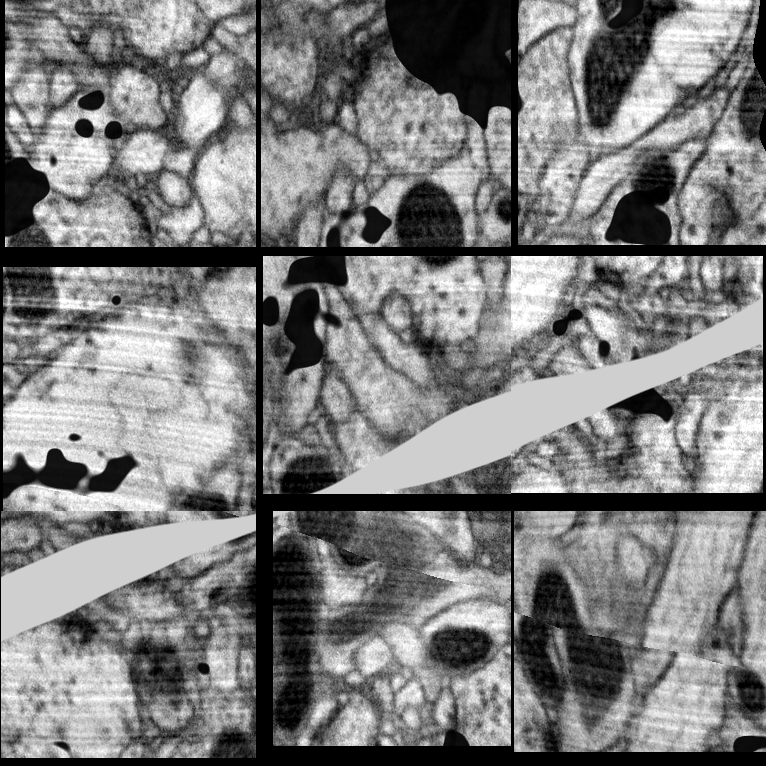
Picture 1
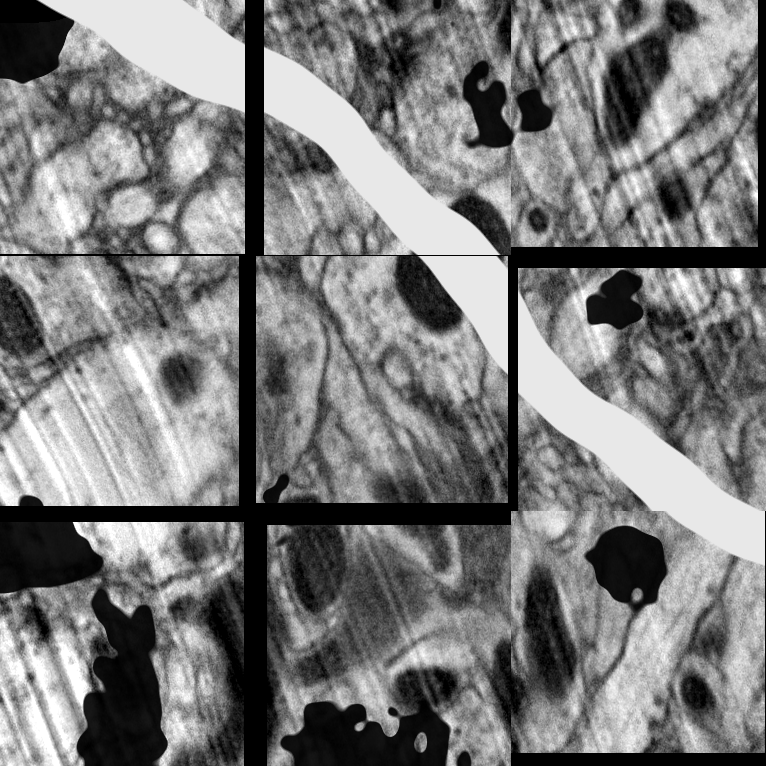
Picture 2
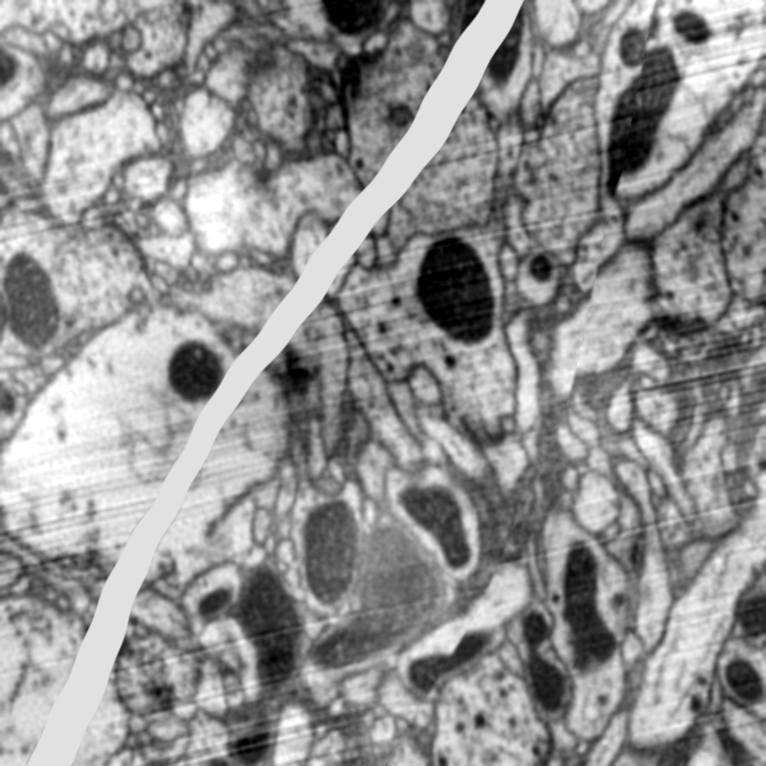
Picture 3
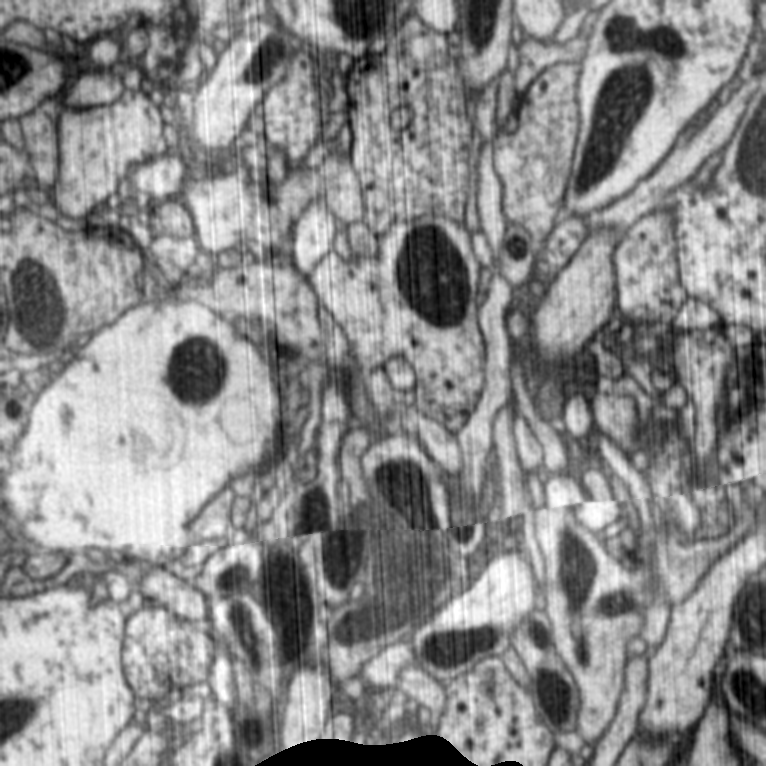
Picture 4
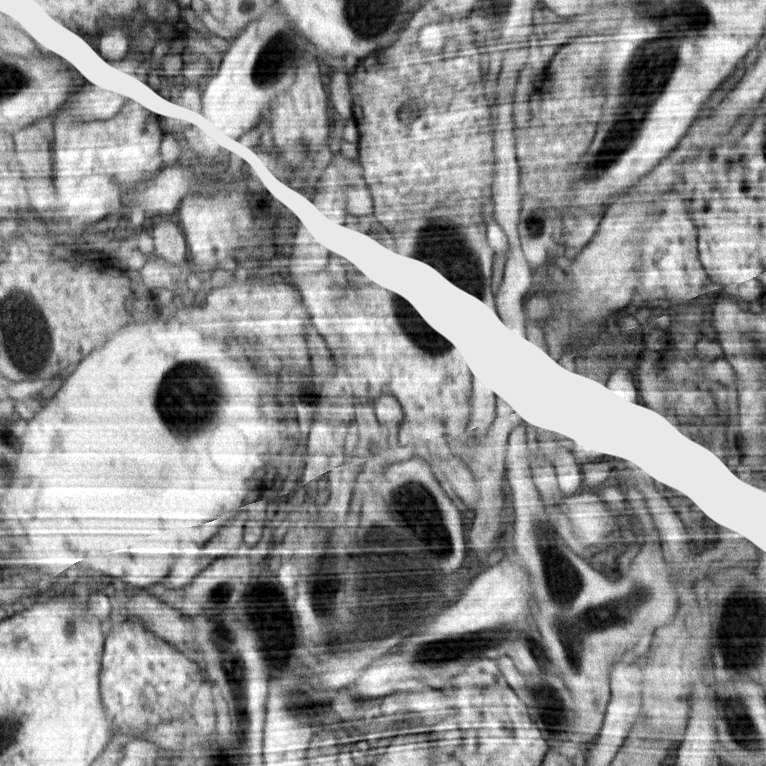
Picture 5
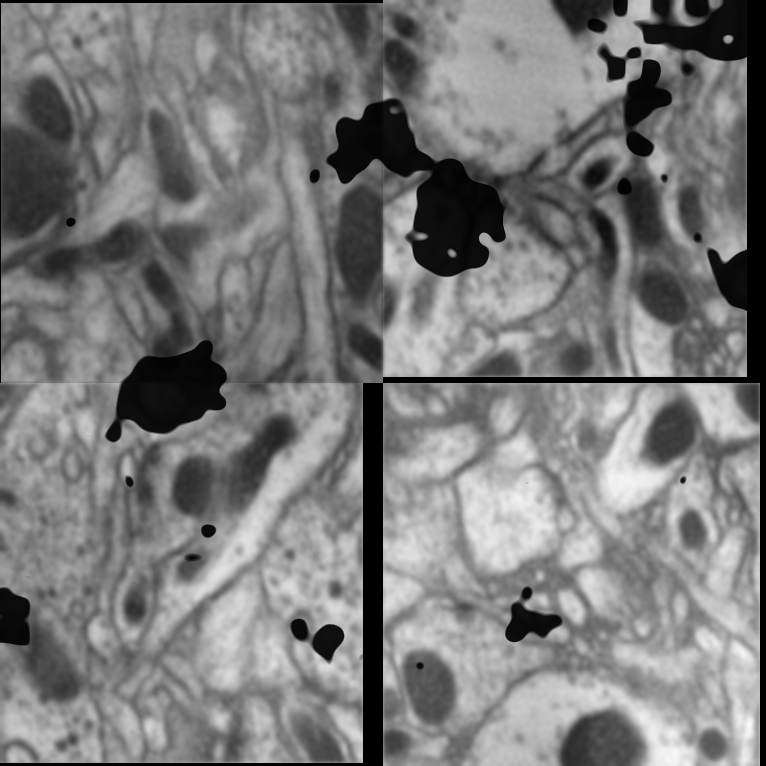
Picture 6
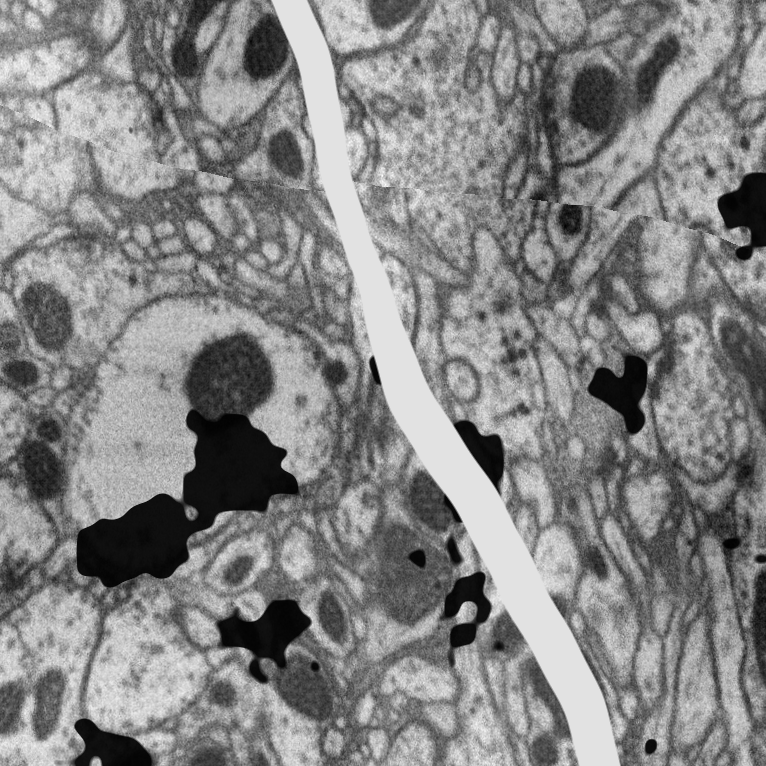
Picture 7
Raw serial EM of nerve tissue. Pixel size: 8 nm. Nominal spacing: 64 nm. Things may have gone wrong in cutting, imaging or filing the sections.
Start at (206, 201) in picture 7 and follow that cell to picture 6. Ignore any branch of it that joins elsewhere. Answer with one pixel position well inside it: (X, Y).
(604, 596)

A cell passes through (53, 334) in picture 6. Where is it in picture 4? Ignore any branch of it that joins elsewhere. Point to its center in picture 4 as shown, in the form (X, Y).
(417, 685)

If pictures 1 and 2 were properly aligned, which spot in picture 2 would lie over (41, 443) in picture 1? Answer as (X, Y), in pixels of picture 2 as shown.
(43, 464)

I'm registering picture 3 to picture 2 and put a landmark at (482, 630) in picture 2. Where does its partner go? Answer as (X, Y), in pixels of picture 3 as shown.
(506, 598)

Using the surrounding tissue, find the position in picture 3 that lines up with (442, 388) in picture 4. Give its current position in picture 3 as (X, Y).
(473, 409)

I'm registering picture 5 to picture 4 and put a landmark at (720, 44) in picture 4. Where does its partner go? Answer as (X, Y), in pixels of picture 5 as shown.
(746, 12)

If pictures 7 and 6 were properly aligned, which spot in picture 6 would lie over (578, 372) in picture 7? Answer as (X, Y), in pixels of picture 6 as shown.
(142, 754)

